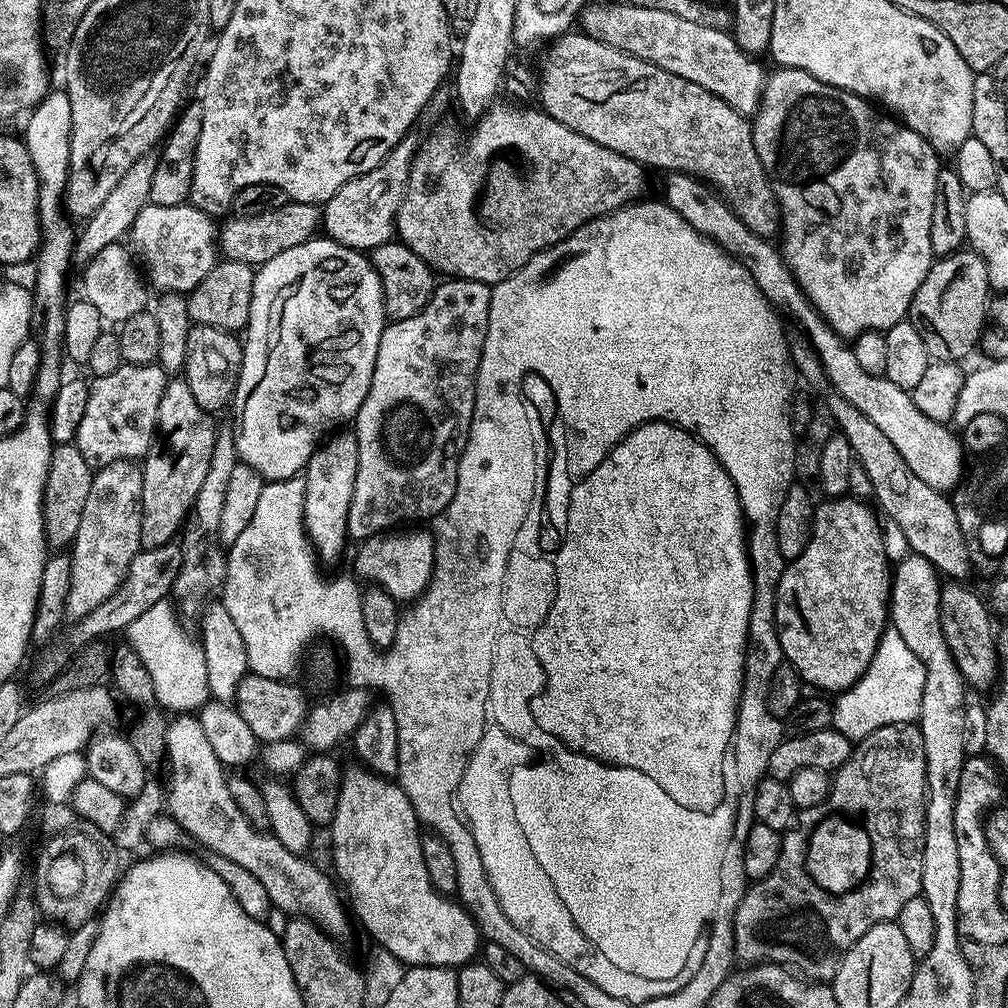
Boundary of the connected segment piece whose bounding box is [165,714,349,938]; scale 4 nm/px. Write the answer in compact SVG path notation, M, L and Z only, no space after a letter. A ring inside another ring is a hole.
M180 714L173 720L167 725L165 738L167 813L178 821L182 830L193 836L201 849L222 854L242 866L242 870L250 870L250 874L254 874L254 878L266 886L266 894L270 894L270 902L277 913L289 912L289 917L310 919L333 938L346 935L349 913L333 877L328 877L318 865L304 860L308 858L301 853L286 850L286 846L282 846L282 842L278 842L271 831L261 830L251 824L246 814L238 810L238 802L234 802L230 794L225 765L214 754L206 734L202 734L199 719L192 714Z

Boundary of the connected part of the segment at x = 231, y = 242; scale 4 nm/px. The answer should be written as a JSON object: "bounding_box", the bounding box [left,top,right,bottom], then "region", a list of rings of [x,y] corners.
{"bounding_box":[219,202,322,266],"region":[[[286,202],[281,208],[269,208],[267,212],[258,212],[253,216],[236,214],[233,217],[233,220],[219,225],[219,251],[227,259],[241,260],[253,266],[265,264],[267,260],[282,254],[282,250],[290,250],[290,246],[298,246],[313,239],[322,224],[322,212],[317,205],[295,202]]]}

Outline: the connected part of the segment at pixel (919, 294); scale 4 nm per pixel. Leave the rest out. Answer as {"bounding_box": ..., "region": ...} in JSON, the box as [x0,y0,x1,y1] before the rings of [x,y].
{"bounding_box":[910,250,990,360],"region":[[[961,250],[952,252],[948,256],[939,257],[933,263],[932,269],[926,274],[926,278],[922,282],[922,286],[918,286],[918,290],[914,294],[910,320],[920,331],[932,358],[936,360],[961,358],[960,356],[966,355],[976,343],[981,343],[982,333],[986,327],[989,303],[990,285],[986,262],[975,250]]]}

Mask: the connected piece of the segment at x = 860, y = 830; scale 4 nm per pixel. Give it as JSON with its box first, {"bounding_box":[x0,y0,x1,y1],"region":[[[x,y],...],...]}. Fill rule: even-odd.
{"bounding_box":[732,723,924,982],"region":[[[915,723],[892,724],[882,726],[874,730],[853,747],[852,754],[841,768],[835,769],[834,779],[828,789],[828,797],[821,804],[813,808],[805,808],[799,813],[798,823],[789,827],[783,833],[780,845],[780,857],[774,866],[774,870],[759,881],[753,890],[745,892],[740,903],[736,905],[735,915],[732,917],[732,932],[735,940],[734,956],[737,961],[745,960],[748,966],[755,966],[761,962],[771,962],[781,966],[787,966],[805,977],[816,982],[831,981],[837,966],[838,957],[845,950],[852,947],[853,942],[862,938],[866,930],[870,930],[876,924],[895,921],[896,916],[902,910],[902,906],[915,896],[921,895],[920,883],[922,882],[922,854],[924,830],[924,756],[922,734]]]}

